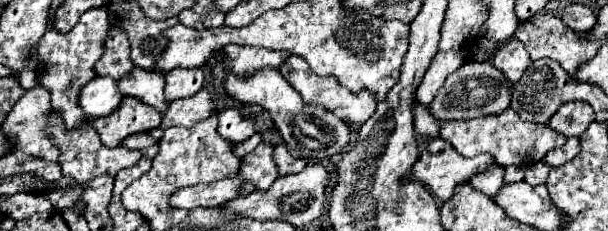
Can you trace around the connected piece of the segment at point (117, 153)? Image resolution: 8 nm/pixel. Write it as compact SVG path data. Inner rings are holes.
M52 111L48 115L48 123L46 123L44 131L46 131L46 137L60 149L58 163L62 167L62 175L72 177L76 181L76 185L80 185L80 187L88 185L90 181L94 181L96 177L102 177L102 175L114 177L120 169L134 167L142 159L142 155L138 151L132 151L132 149L126 149L126 147L114 147L114 149L106 147L98 139L98 133L94 131L94 127L88 121L84 125L76 127L76 129L66 129L62 115L58 111Z

